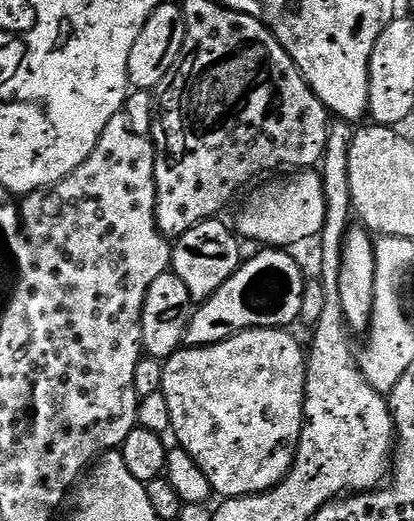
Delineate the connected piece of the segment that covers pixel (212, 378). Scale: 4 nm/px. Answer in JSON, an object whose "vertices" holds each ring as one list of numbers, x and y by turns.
{"vertices":[[249,328,204,348,184,347,163,364,161,397,171,415,174,443,201,466,212,493,219,498,268,492,287,477,303,429,303,403,307,381,305,348,282,328]]}

